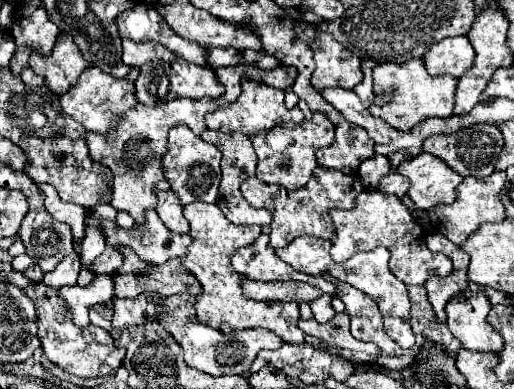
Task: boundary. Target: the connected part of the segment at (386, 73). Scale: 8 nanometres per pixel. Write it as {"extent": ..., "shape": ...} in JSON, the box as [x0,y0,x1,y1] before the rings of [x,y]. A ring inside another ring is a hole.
{"extent":[370,58,456,130],"shape":[[[412,58],[404,64],[396,64],[396,62],[380,62],[374,70],[374,98],[388,98],[386,104],[370,104],[370,114],[380,116],[382,120],[386,120],[390,126],[394,126],[396,130],[410,130],[414,124],[430,118],[430,116],[438,116],[436,112],[440,112],[440,118],[448,118],[452,114],[454,108],[454,90],[456,90],[456,78],[432,78],[426,70],[426,64],[422,58]]]}

